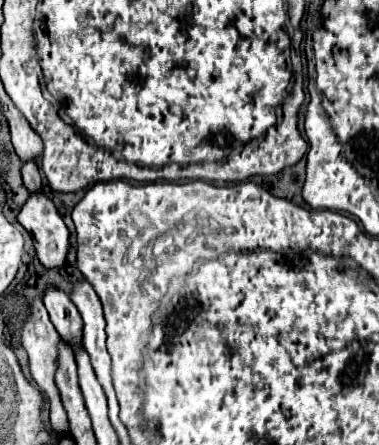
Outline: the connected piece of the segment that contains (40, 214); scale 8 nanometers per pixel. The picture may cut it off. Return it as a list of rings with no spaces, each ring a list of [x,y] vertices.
[[[30,194],[18,222],[32,234],[36,256],[44,268],[62,268],[68,254],[70,232],[46,194]]]

